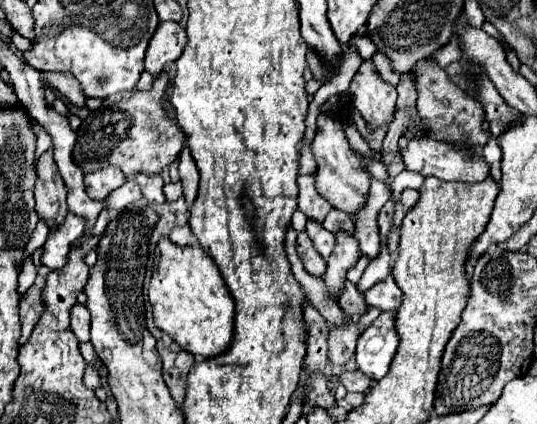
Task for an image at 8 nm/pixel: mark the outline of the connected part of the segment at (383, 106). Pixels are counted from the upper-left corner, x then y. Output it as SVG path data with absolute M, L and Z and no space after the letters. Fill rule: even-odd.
M371 59L363 61L357 69L349 87L349 95L353 99L353 107L363 115L369 125L377 127L383 123L391 123L397 91L393 85L381 79Z

